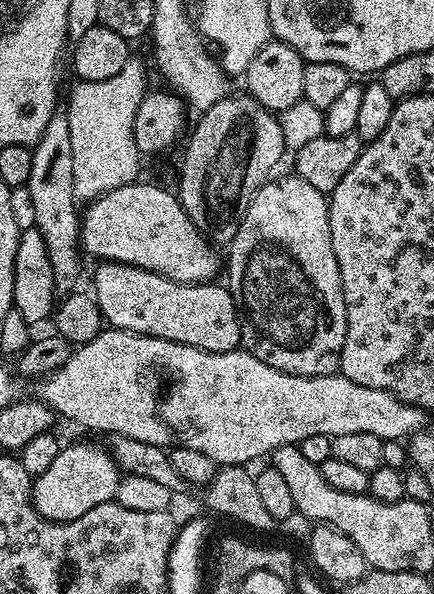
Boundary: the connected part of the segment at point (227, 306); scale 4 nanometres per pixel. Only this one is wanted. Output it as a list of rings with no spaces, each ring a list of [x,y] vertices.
[[[113,260],[95,265],[90,291],[95,296],[100,313],[111,327],[121,328],[124,332],[137,332],[139,336],[166,338],[170,342],[182,342],[207,352],[235,352],[240,343],[240,314],[227,287],[220,282],[207,284],[183,284],[174,282],[157,272],[142,270],[138,266],[119,264]]]

